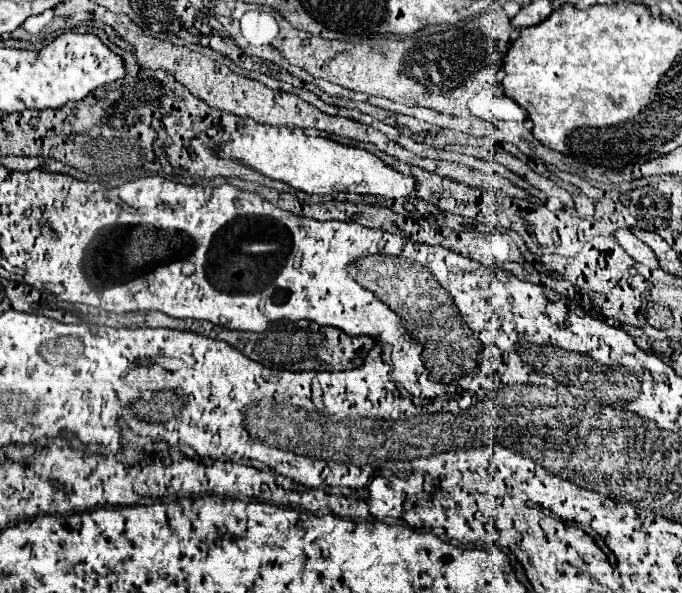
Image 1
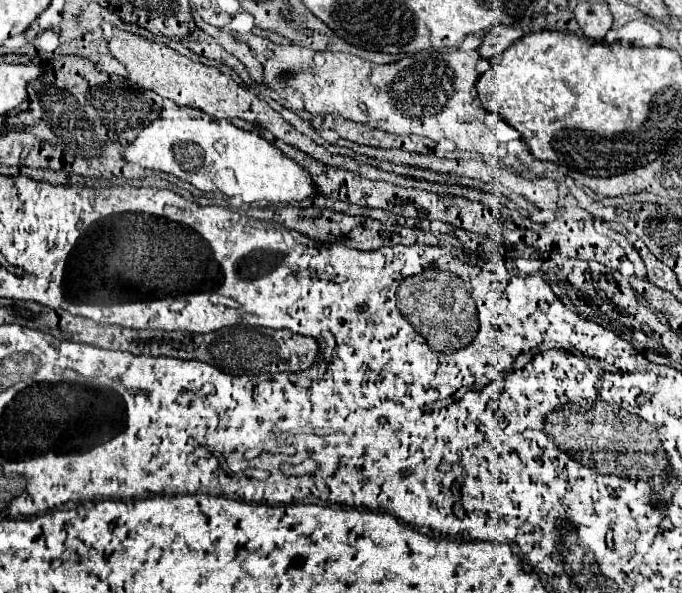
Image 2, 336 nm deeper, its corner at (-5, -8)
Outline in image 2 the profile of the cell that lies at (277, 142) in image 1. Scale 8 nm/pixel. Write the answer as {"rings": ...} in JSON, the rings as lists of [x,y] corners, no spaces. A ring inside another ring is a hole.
{"rings":[[[187,118],[187,120],[155,120],[139,130],[137,140],[125,150],[131,164],[173,174],[199,190],[219,190],[227,198],[251,202],[301,202],[317,196],[311,174],[285,156],[275,144],[257,132],[247,132],[227,120]]]}

